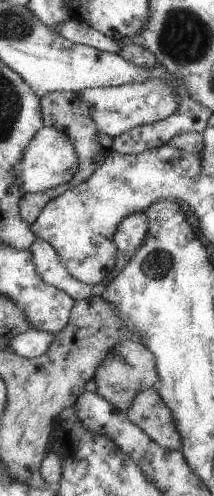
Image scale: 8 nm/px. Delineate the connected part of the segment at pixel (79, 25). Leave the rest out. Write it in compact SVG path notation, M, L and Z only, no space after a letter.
M77 18L64 20L58 28L58 33L65 40L74 42L100 50L100 52L110 52L112 54L120 53L121 47L117 41L112 40L100 32L96 32L94 28L90 28L87 24L80 22Z

